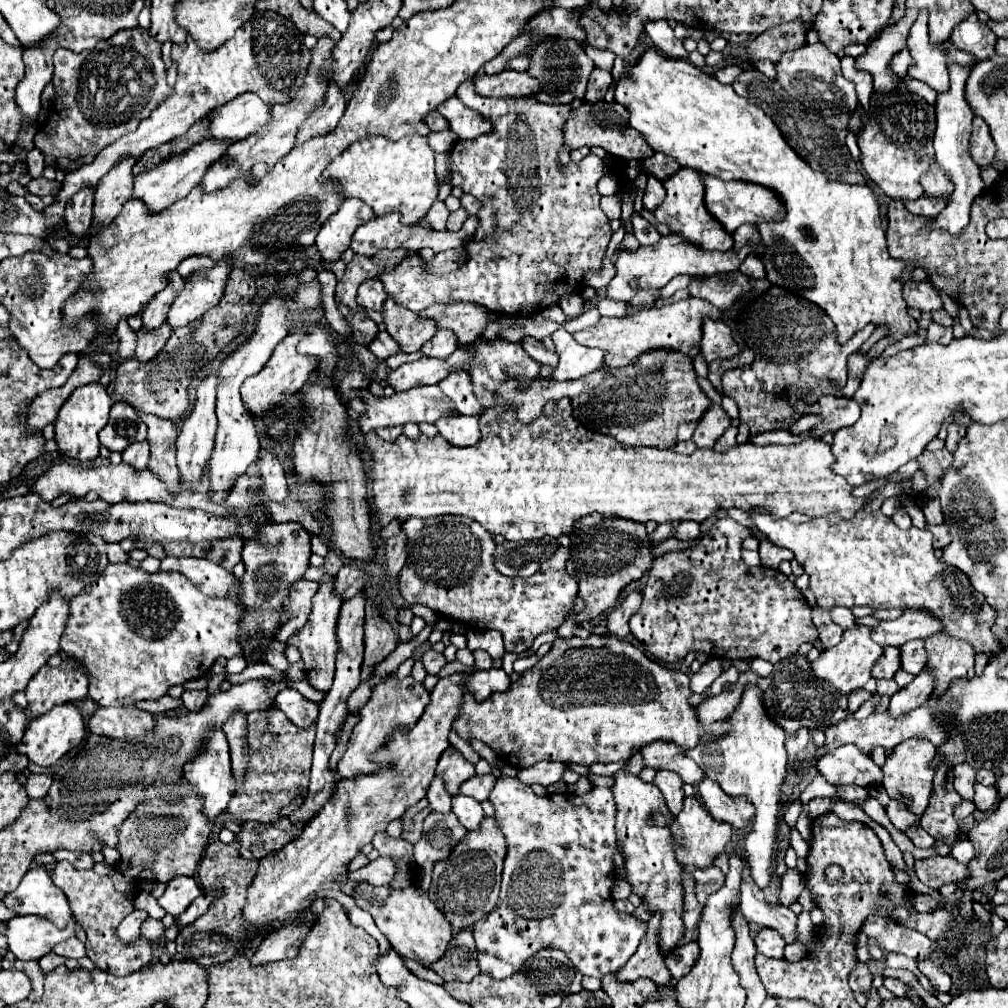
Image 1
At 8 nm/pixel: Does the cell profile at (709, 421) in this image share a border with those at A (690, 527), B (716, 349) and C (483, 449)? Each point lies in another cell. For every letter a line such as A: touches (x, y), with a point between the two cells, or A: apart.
A: apart
B: apart
C: touches (703, 448)

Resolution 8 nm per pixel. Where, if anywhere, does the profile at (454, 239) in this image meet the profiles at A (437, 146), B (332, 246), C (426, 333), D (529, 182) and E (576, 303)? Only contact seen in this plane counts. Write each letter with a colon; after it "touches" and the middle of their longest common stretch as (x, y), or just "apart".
A: apart
B: touches (357, 227)
C: apart
D: touches (473, 231)
E: apart

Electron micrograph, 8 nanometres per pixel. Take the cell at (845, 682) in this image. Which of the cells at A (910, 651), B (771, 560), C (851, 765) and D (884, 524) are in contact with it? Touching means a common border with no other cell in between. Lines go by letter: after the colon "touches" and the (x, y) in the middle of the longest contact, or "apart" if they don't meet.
A: apart
B: apart
C: apart
D: touches (837, 643)

